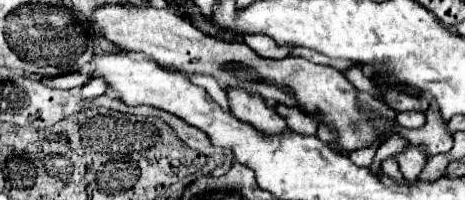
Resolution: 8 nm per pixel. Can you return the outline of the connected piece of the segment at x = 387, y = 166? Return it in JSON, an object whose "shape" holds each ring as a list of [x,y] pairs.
{"shape":[[[388,157],[388,159],[384,159],[384,161],[380,163],[380,171],[382,171],[384,175],[392,177],[394,181],[406,183],[406,181],[404,181],[404,177],[402,177],[402,173],[400,173],[400,171],[398,171],[398,167],[396,167],[396,159],[394,159],[394,157]]]}

